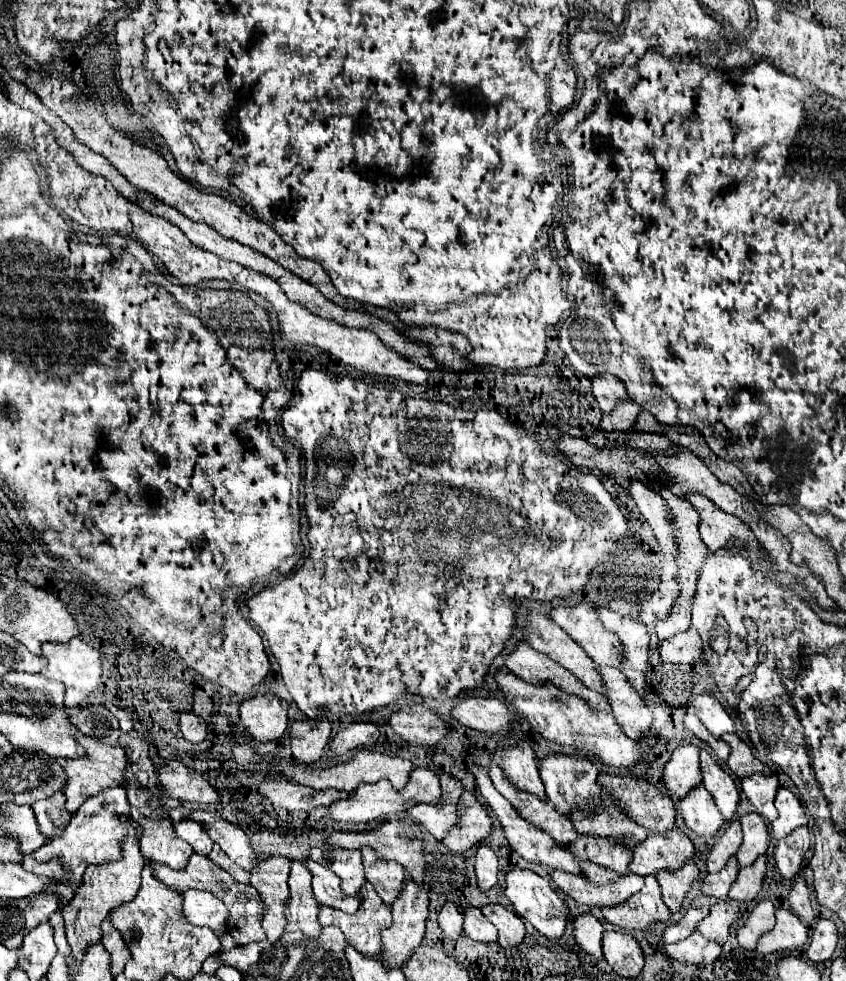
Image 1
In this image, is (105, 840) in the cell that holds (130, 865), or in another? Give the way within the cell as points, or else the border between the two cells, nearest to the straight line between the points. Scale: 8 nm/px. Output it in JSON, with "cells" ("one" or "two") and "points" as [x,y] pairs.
{"cells":"two","points":[[84,875],[85,870],[89,866],[122,860],[122,845],[126,840],[127,829],[126,824],[122,823],[121,818],[125,817],[132,821]]}

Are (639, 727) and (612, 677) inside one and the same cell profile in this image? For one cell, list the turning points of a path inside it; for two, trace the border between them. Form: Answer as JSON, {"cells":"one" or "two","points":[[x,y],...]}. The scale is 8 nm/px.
{"cells":"one","points":[[635,712]]}

